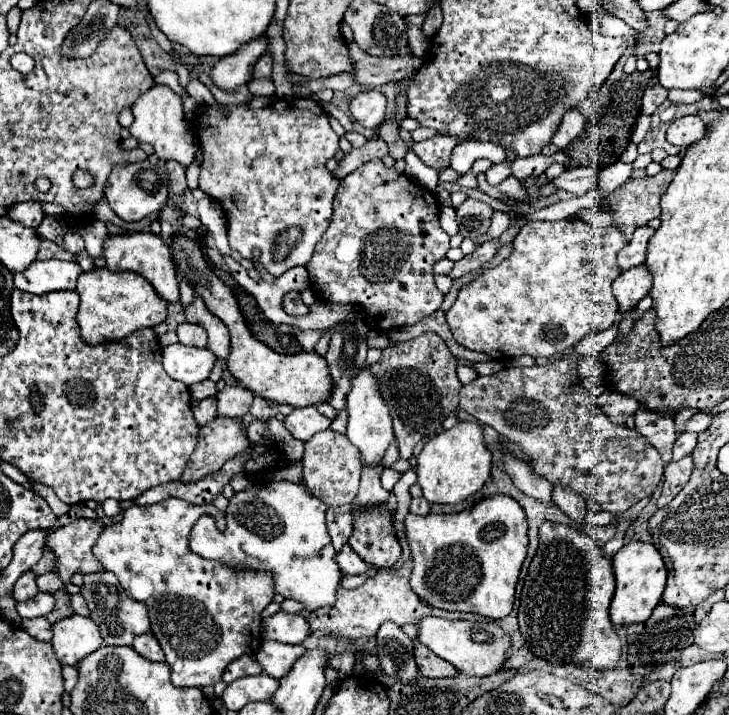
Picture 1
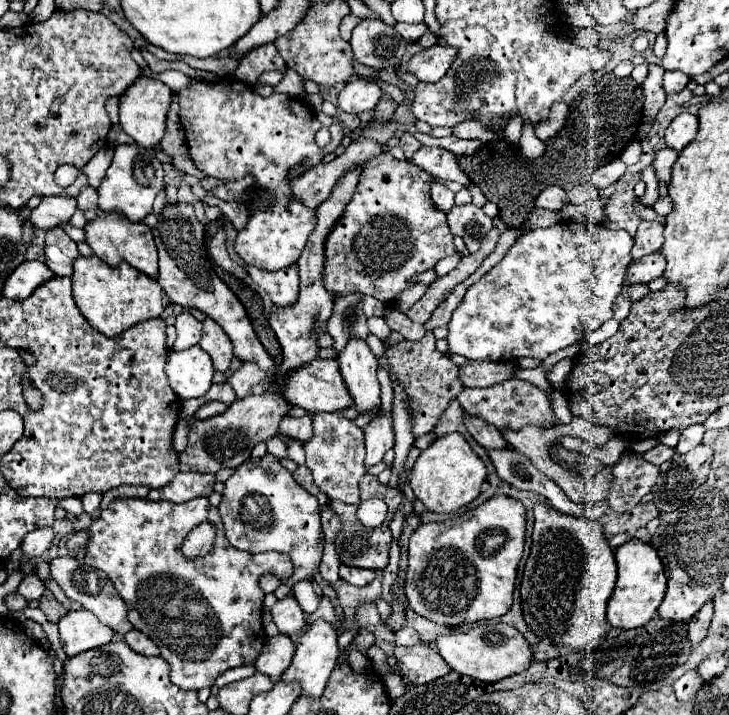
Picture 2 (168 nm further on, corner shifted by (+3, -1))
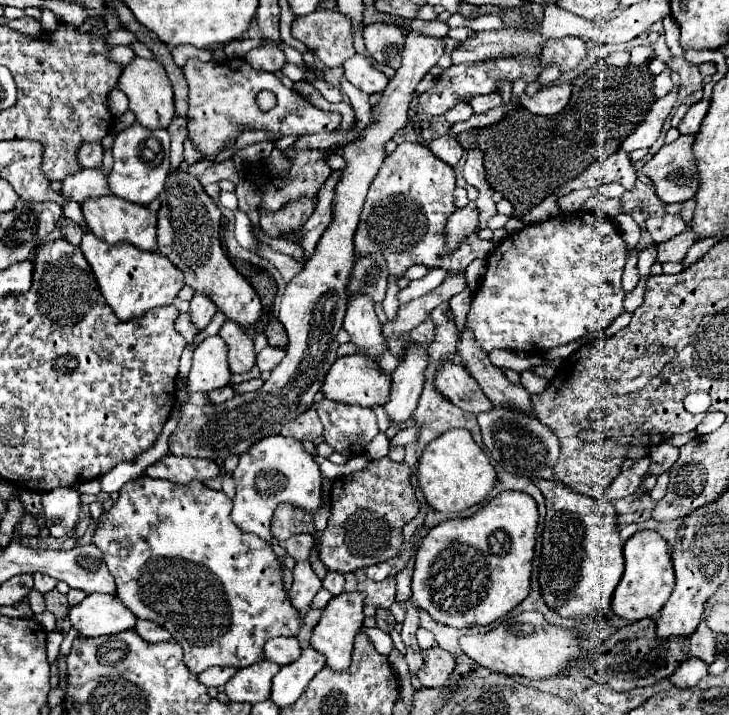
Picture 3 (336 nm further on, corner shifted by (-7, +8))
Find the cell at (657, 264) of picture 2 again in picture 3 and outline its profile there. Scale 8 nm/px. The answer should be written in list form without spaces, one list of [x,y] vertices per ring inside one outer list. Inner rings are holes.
[[[683,231],[677,237],[663,241],[657,245],[657,261],[659,263],[681,263],[687,249],[697,241],[697,235],[691,231]]]

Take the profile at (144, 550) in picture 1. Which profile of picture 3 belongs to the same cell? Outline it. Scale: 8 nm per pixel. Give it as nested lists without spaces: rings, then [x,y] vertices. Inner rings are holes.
[[[137,477],[133,481],[129,481],[127,485],[123,485],[123,489],[119,491],[119,499],[115,501],[115,505],[111,507],[109,513],[105,513],[101,519],[99,519],[99,527],[95,531],[95,537],[93,537],[93,543],[101,549],[103,553],[103,559],[111,571],[111,575],[115,577],[115,583],[117,583],[117,597],[121,603],[125,603],[133,613],[135,617],[139,619],[149,619],[149,621],[155,621],[157,625],[165,627],[173,639],[183,647],[183,653],[185,653],[185,665],[191,673],[199,675],[203,673],[205,669],[209,667],[249,667],[253,663],[259,663],[263,661],[263,645],[273,639],[273,637],[291,637],[291,635],[297,635],[299,627],[301,627],[301,615],[289,605],[289,597],[287,593],[283,591],[283,577],[281,577],[281,565],[279,565],[279,559],[277,555],[273,553],[273,547],[267,545],[263,539],[255,537],[255,535],[245,535],[243,531],[235,529],[229,513],[231,513],[231,499],[223,493],[223,491],[215,491],[211,487],[207,487],[205,483],[189,483],[189,485],[175,485],[175,483],[169,483],[165,479],[153,479],[153,477]]]

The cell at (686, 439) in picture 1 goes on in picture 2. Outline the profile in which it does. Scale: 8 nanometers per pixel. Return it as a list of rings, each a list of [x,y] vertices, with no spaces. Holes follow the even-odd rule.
[[[695,424],[695,426],[689,426],[681,432],[681,438],[679,438],[679,444],[677,444],[677,452],[689,452],[693,450],[695,446],[701,444],[703,440],[703,434],[705,434],[705,428],[701,424]]]

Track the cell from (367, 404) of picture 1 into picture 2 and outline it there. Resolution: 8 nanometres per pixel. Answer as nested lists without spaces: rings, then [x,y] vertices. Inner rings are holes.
[[[349,338],[345,348],[339,352],[337,362],[355,408],[361,414],[373,410],[381,402],[381,386],[377,382],[377,358],[367,342],[361,338]]]

